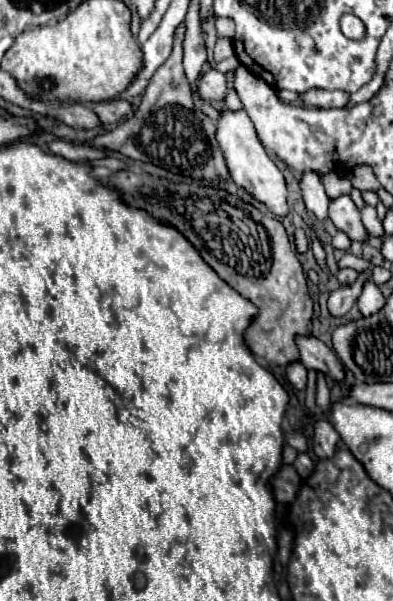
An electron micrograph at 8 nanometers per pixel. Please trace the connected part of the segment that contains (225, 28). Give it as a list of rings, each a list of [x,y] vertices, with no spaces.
[[[229,17],[215,19],[215,27],[217,27],[217,35],[219,37],[227,37],[227,39],[233,41],[233,37],[235,37],[235,25],[233,25],[233,21]]]

